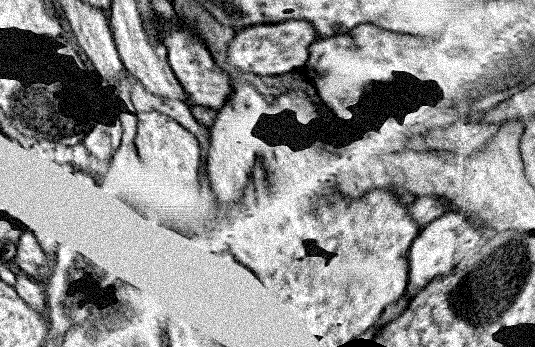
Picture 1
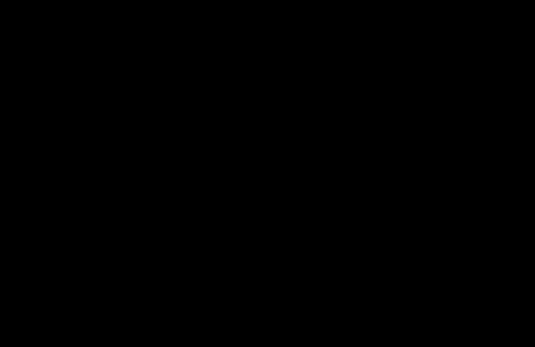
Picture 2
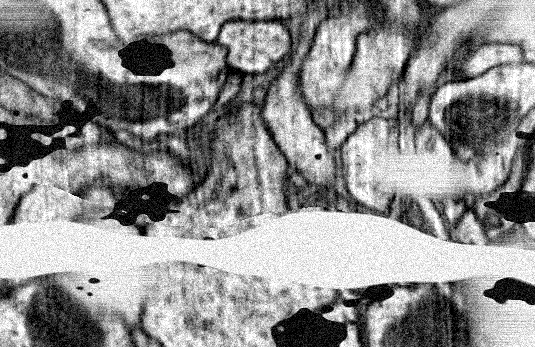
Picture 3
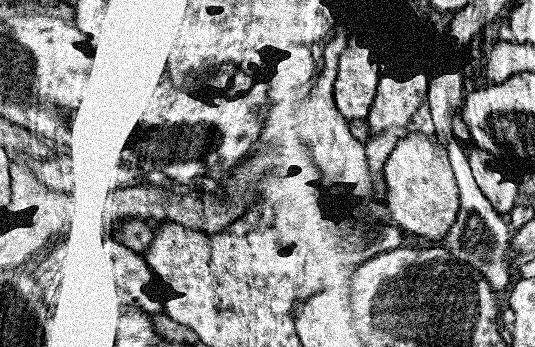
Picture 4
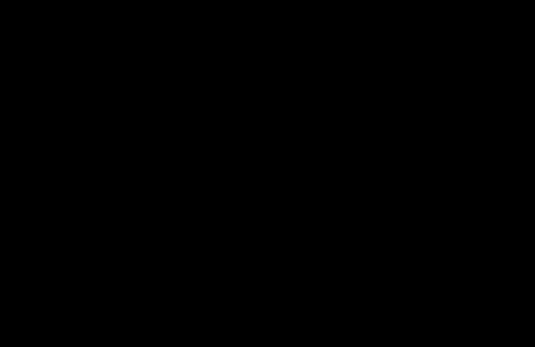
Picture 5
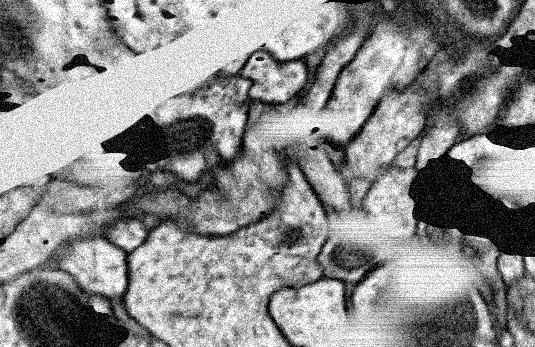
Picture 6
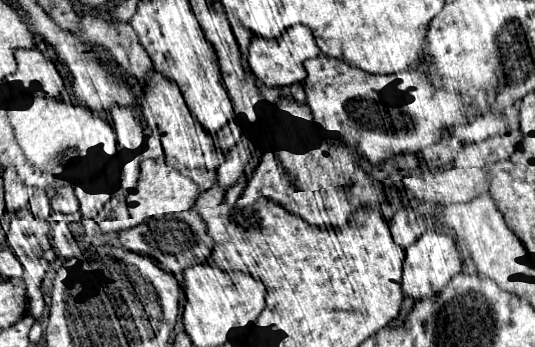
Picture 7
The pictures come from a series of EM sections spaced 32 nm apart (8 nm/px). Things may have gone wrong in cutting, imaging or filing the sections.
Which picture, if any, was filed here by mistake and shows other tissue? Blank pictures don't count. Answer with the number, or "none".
none

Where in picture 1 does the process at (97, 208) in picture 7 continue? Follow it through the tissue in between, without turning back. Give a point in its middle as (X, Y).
(103, 141)

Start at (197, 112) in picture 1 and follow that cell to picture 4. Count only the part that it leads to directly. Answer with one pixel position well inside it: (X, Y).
(359, 127)

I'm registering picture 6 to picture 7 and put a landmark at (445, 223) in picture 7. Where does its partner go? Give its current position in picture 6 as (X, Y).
(78, 231)

